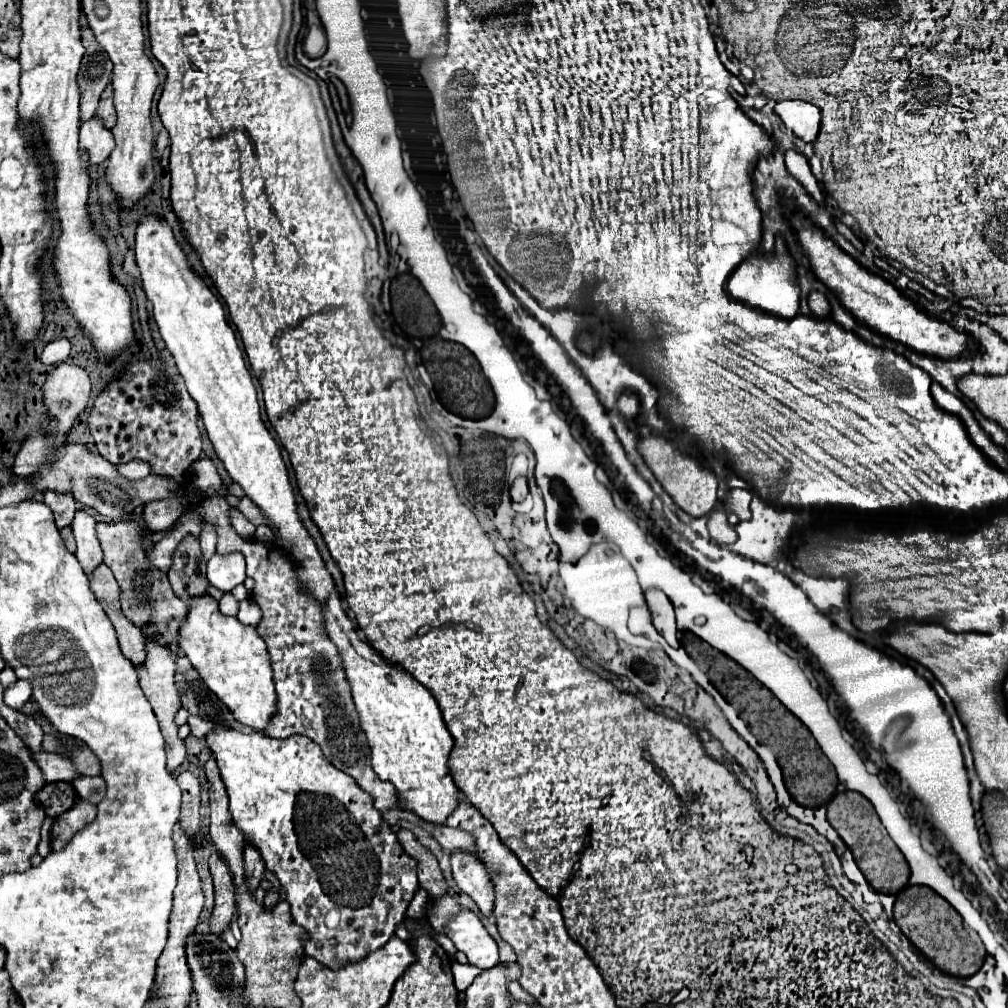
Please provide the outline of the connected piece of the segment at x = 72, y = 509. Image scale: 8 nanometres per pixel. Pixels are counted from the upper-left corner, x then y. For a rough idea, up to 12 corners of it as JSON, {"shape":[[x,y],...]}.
{"shape":[[44,493],[44,501],[56,517],[56,527],[72,523],[74,497]]}

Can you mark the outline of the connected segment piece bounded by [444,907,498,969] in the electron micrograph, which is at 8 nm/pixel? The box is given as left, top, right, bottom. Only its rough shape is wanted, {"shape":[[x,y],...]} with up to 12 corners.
{"shape":[[470,909],[448,919],[444,931],[468,963],[498,963],[496,941]]}

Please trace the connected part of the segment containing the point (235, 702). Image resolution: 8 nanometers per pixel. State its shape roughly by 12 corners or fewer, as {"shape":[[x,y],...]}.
{"shape":[[210,595],[180,649],[238,723],[264,731],[276,689],[264,639]]}

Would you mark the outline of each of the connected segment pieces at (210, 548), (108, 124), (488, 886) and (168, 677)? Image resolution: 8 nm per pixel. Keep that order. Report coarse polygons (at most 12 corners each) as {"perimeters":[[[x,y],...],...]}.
{"perimeters":[[[206,525],[200,535],[202,559],[216,553],[216,529]],[[112,85],[104,89],[96,115],[106,129],[114,127]],[[452,853],[452,875],[484,917],[494,915],[494,883],[472,855]],[[146,641],[148,661],[136,667],[140,687],[158,717],[166,741],[166,769],[176,773],[186,749],[174,715],[174,685],[172,651]]]}

